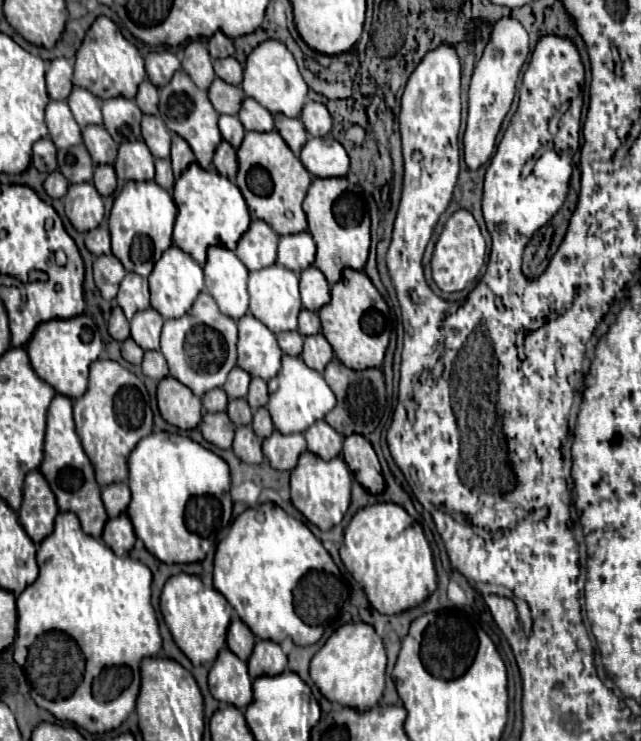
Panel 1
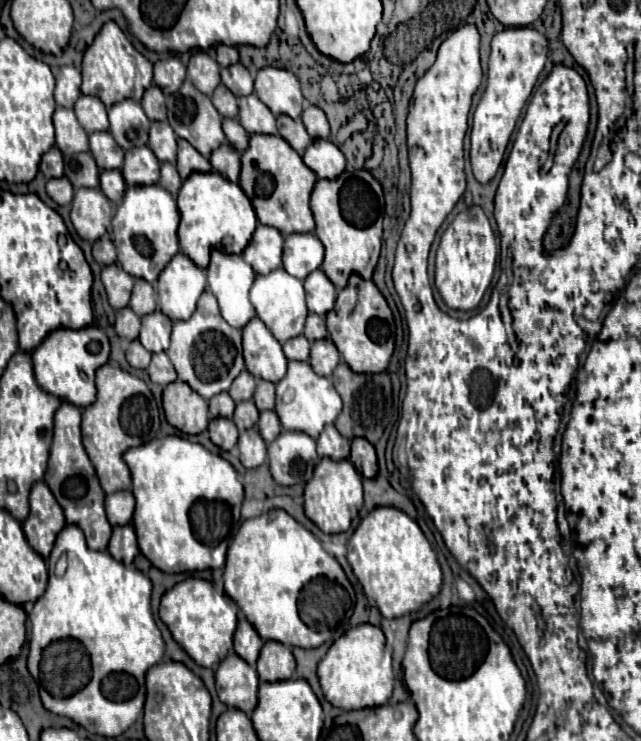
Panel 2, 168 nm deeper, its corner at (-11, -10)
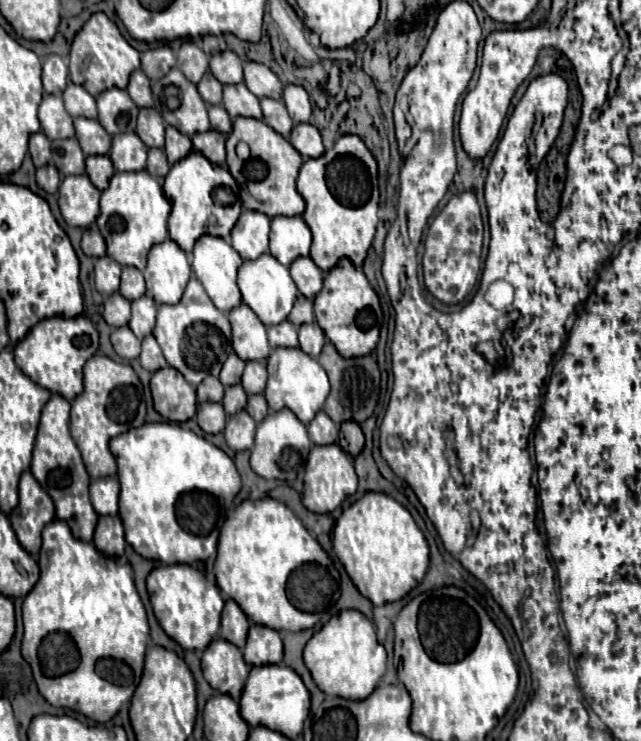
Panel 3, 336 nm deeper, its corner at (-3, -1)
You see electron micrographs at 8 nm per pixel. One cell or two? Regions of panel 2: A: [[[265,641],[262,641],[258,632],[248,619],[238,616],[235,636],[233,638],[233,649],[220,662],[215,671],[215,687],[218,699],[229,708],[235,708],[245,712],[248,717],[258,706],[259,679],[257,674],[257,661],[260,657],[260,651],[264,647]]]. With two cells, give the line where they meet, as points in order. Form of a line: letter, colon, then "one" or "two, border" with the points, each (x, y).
A: two, border (232, 650), (244, 660), (255, 668)

